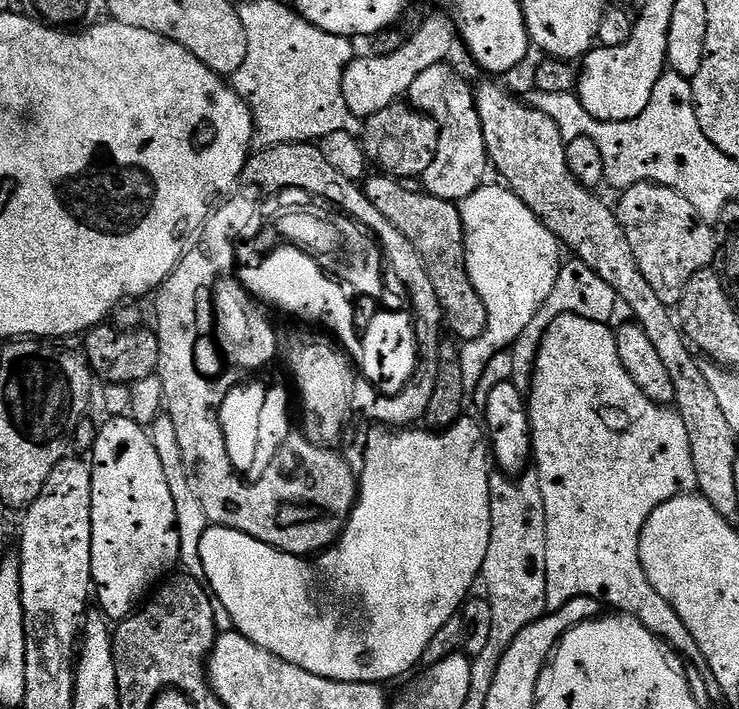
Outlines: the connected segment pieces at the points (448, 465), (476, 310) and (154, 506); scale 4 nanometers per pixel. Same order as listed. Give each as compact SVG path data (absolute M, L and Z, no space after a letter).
M461 418L450 428L440 431L423 430L385 430L376 432L368 440L368 453L362 456L364 473L358 476L359 496L352 510L347 528L340 533L339 540L319 557L320 584L316 581L316 572L309 561L302 556L291 556L280 552L274 546L266 546L266 542L258 542L258 538L250 538L250 534L242 534L238 530L230 530L219 526L210 526L206 534L202 534L202 566L203 579L219 607L230 614L233 629L241 632L250 642L262 646L262 650L270 650L278 658L290 662L294 666L302 666L302 670L310 670L310 674L318 674L322 678L330 678L338 682L362 682L363 684L383 685L384 680L396 680L404 676L417 663L423 661L426 646L450 622L450 618L463 609L469 599L471 590L481 579L484 570L486 550L490 546L490 444L486 432L479 423Z
M383 174L369 175L363 181L362 187L366 198L370 198L370 202L378 206L378 211L385 218L390 218L390 223L413 244L414 250L418 250L430 274L430 280L434 282L447 331L452 331L457 336L455 339L460 342L481 336L486 330L488 315L486 306L482 306L482 298L478 298L478 290L474 290L470 274L466 270L464 227L459 207L453 201L431 196L429 192L415 192L407 183Z
M127 415L114 416L104 420L105 424L99 425L100 433L94 442L90 453L90 467L92 469L92 583L94 585L95 599L100 599L99 611L108 617L109 621L119 622L128 619L133 612L141 607L144 595L151 593L157 587L159 578L163 572L168 572L172 567L177 567L180 559L180 534L176 529L176 511L174 510L174 498L170 494L170 486L166 482L166 474L162 470L162 462L158 462L158 450L154 450L152 437L146 431L145 425L137 424Z

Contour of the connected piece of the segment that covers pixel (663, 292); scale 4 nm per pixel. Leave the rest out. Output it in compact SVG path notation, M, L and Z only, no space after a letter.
M635 184L623 189L619 196L620 205L615 205L614 211L630 242L630 250L634 250L642 278L650 282L654 294L664 304L679 305L690 278L705 271L716 259L713 225L706 223L682 194L661 184Z

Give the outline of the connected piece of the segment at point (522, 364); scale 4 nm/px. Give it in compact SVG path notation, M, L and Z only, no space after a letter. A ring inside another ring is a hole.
M575 258L569 259L569 261L569 264L567 261L561 267L558 278L554 282L554 290L550 290L550 298L546 298L546 302L542 302L538 314L534 314L534 318L530 318L530 326L526 326L526 330L522 330L522 334L513 342L510 349L510 355L512 355L510 379L514 386L518 386L520 392L527 393L531 389L532 373L536 371L536 355L542 338L546 334L550 322L554 322L554 318L562 318L562 314L574 314L582 318L590 318L599 324L611 325L612 319L616 316L616 308L618 309L616 291L606 282L602 282L602 278L598 278L598 274L594 274L594 270L590 270L590 266L586 266Z

